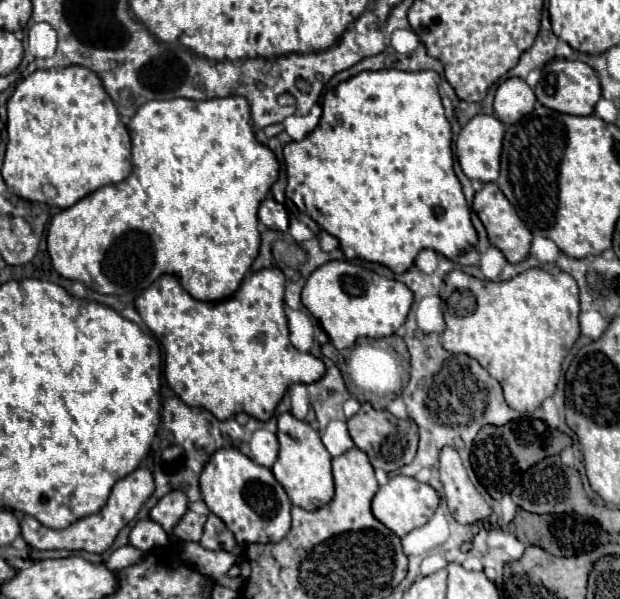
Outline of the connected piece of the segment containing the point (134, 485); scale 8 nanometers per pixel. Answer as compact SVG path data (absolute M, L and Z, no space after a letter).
M146 467L136 469L134 473L130 473L128 477L120 479L110 493L108 503L104 505L104 509L96 515L84 517L76 523L72 523L66 529L48 529L42 523L38 523L34 517L24 517L22 525L22 537L24 541L34 547L34 549L66 549L66 551L88 551L88 553L104 553L116 539L118 531L122 527L126 527L140 511L140 507L146 503L146 499L152 495L154 491L154 479L152 473Z

